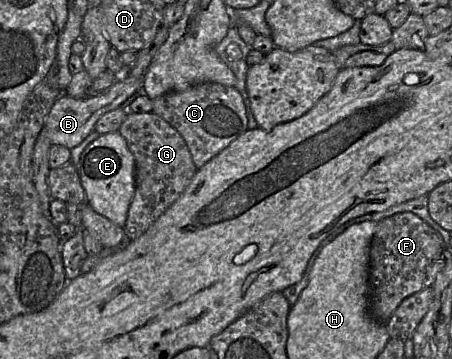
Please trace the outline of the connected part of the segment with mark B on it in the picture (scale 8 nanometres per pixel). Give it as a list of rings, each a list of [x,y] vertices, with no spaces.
[[[125,69],[105,93],[95,97],[72,98],[62,94],[53,104],[48,113],[43,129],[51,144],[65,146],[69,149],[79,145],[94,129],[98,119],[105,113],[120,107],[126,99],[142,88],[144,79],[133,78],[127,75]]]

